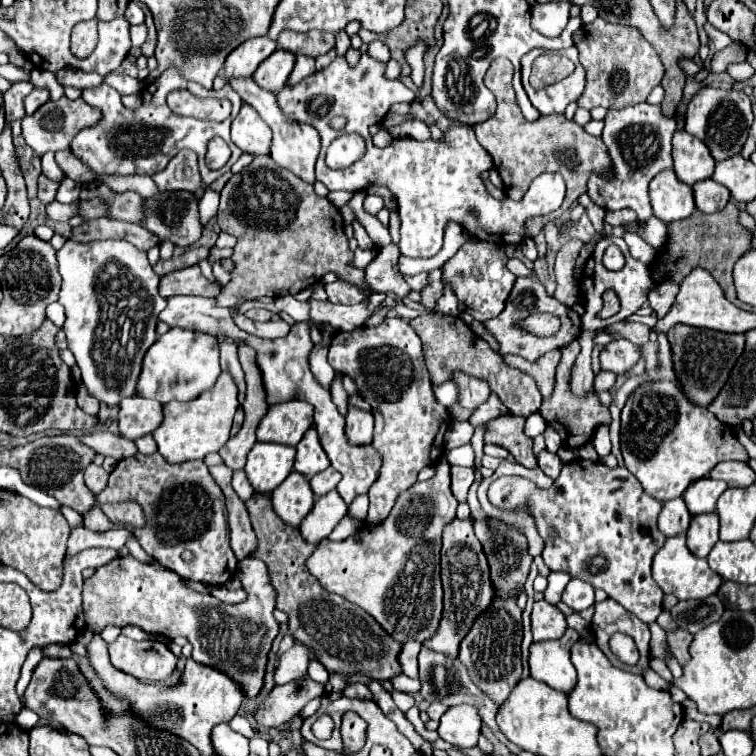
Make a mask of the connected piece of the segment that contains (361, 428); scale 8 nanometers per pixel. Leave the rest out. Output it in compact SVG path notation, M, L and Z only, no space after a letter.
M349 406L345 436L351 446L367 446L373 442L373 414Z

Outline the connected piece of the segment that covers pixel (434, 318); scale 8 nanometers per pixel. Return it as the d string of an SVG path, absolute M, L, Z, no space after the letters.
M430 312L411 320L410 324L423 342L425 364L427 364L433 384L443 384L443 382L451 380L451 376L455 372L465 372L469 376L489 382L491 390L495 394L499 394L499 398L503 400L503 404L507 406L507 410L511 414L529 416L531 412L539 410L543 398L541 398L533 378L525 372L519 372L517 368L511 368L509 364L505 364L503 356L499 352L495 352L483 338L477 338L473 334L473 330L461 318L457 318L457 316L451 318L451 316L441 316L441 314Z

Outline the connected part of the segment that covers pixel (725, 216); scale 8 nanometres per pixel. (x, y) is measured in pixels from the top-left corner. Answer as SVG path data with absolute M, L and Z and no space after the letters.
M729 202L725 210L715 214L703 214L695 210L689 218L667 224L667 242L663 244L661 252L653 260L651 276L655 284L661 284L665 280L673 280L675 284L679 284L687 272L691 272L693 268L703 268L719 282L725 296L733 304L741 306L733 286L731 272L735 262L751 248L751 240L753 234L739 224L739 208L733 202Z

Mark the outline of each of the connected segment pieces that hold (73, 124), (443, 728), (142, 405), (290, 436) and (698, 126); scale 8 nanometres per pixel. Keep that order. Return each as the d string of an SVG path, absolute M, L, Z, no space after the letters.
M61 98L57 102L47 102L43 104L37 112L33 112L31 116L25 116L21 120L21 128L23 128L23 138L25 142L33 148L33 152L37 156L43 156L45 152L57 152L57 150L69 150L69 144L73 140L73 136L85 128L85 126L93 126L99 120L99 112L95 108L91 108L89 104L85 104L83 98L77 100L69 100L69 98Z
M459 704L449 708L441 716L441 724L437 732L445 742L463 750L463 748L477 746L479 728L481 728L481 718L477 710L473 706Z
M129 396L121 402L119 434L127 440L137 440L151 434L163 420L161 404L141 396Z
M281 402L269 406L257 426L257 442L275 442L295 446L313 426L313 406L307 402Z
M703 86L693 100L687 106L685 114L685 130L693 134L695 138L703 140L707 148L711 150L711 156L721 162L741 152L749 128L753 124L753 112L751 112L751 100L741 90L719 90L711 86Z

